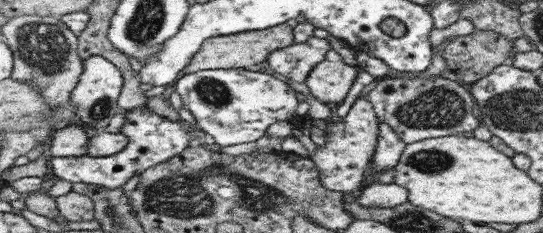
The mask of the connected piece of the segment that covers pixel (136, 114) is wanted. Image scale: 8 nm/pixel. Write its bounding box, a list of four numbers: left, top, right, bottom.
[50,108,193,189]

